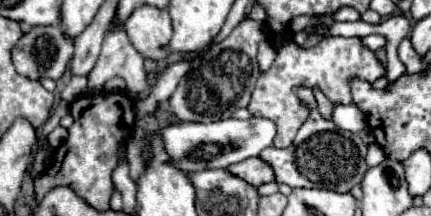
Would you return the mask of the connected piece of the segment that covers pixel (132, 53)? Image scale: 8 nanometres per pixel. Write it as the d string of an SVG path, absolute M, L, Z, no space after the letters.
M112 22L112 26L108 28L104 36L100 58L88 76L88 94L100 92L106 80L114 76L124 78L128 84L128 90L138 94L138 100L150 94L142 56L130 44L130 38L126 36L124 26L116 26Z

